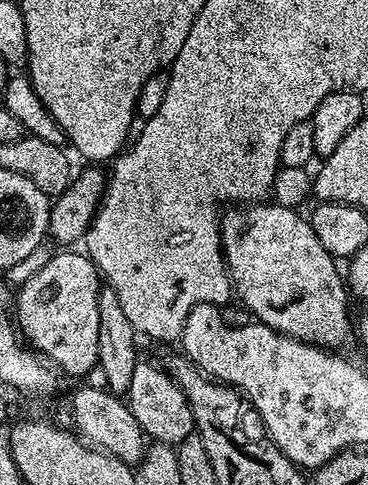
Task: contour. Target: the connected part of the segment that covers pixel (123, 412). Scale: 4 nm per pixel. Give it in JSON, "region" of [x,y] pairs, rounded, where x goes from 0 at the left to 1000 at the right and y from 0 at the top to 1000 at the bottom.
{"region":[[[226,792],[190,819],[190,868],[198,891],[245,924],[326,946],[356,963],[372,963],[386,953],[402,924],[402,903],[329,816]]]}

